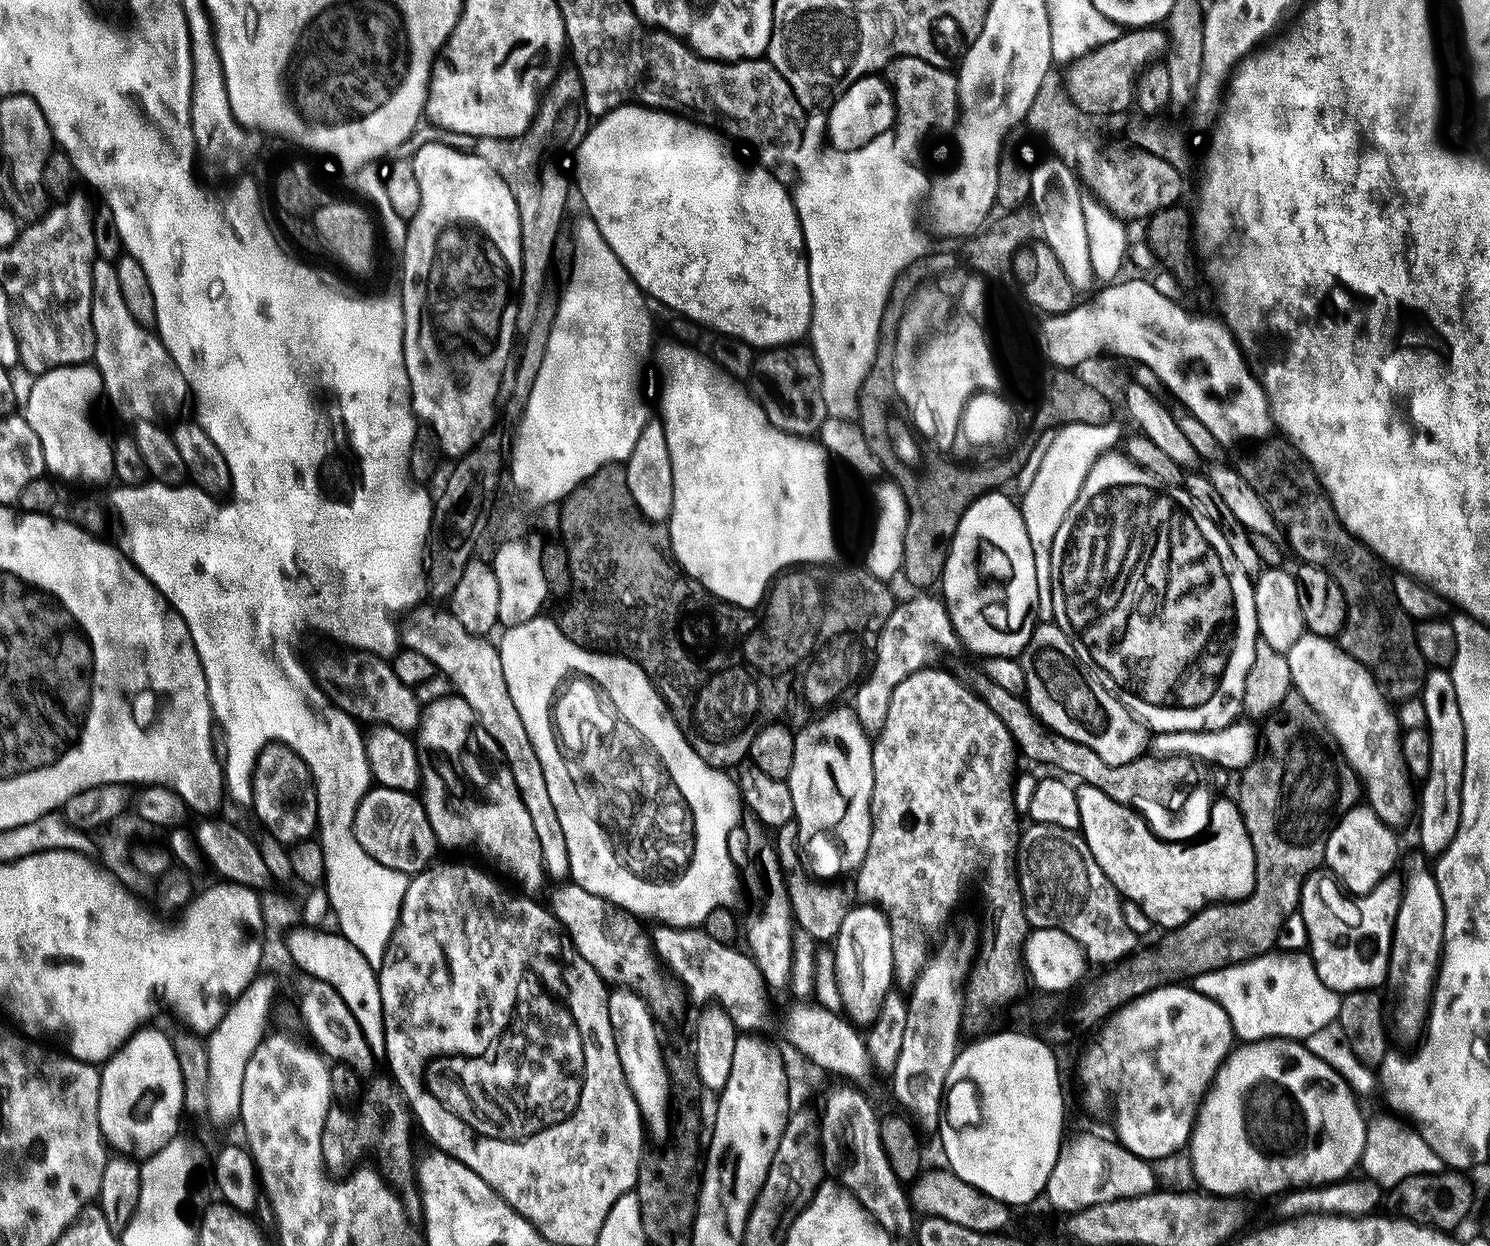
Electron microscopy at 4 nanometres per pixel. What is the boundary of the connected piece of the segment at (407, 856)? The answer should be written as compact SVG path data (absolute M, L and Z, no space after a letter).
M372 786L369 792L367 789L361 795L357 812L352 815L352 832L358 838L358 846L362 846L370 858L382 862L382 866L409 874L418 872L422 864L412 857L412 850L416 836L416 812L418 816L419 808L419 801L411 792L379 786Z

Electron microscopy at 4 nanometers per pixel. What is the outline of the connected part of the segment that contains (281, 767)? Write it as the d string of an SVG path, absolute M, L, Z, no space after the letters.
M270 742L256 758L252 771L253 812L279 843L291 846L311 839L317 831L317 796L304 760L282 742Z

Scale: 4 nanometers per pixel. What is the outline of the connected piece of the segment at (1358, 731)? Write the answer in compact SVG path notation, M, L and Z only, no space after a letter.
M1305 631L1286 653L1290 666L1290 678L1295 695L1300 695L1305 705L1311 708L1327 733L1340 747L1343 763L1353 769L1359 783L1362 785L1362 796L1367 807L1382 818L1394 830L1413 819L1414 816L1414 788L1408 785L1408 772L1405 761L1401 757L1402 727L1396 721L1394 713L1388 709L1389 697L1379 680L1373 676L1372 671L1365 664L1358 662L1350 654L1340 648L1335 639L1319 636L1310 631Z

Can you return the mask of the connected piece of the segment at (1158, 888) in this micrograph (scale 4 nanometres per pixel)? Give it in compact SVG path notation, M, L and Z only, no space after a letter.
M1080 784L1076 788L1078 798L1078 814L1080 815L1079 833L1084 837L1090 854L1094 854L1094 862L1102 866L1102 874L1110 878L1124 900L1142 906L1142 914L1156 927L1163 930L1180 928L1196 912L1201 912L1209 904L1244 900L1256 885L1256 859L1253 846L1235 799L1213 799L1212 809L1208 815L1207 834L1201 835L1195 842L1173 842L1161 840L1155 832L1133 810L1114 802L1110 794L1102 794L1089 784Z

